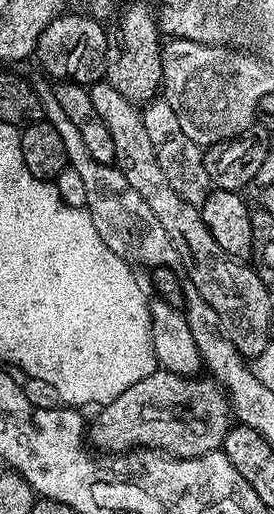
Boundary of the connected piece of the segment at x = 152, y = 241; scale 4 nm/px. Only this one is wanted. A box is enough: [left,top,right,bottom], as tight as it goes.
[33,78,180,270]

